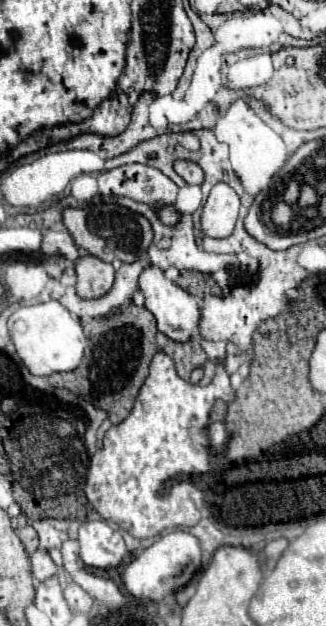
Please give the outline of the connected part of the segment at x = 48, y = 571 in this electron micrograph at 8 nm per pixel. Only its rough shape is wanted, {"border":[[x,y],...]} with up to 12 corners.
{"border":[[36,550],[32,574],[36,580],[46,580],[58,572],[58,566],[48,552]]}

